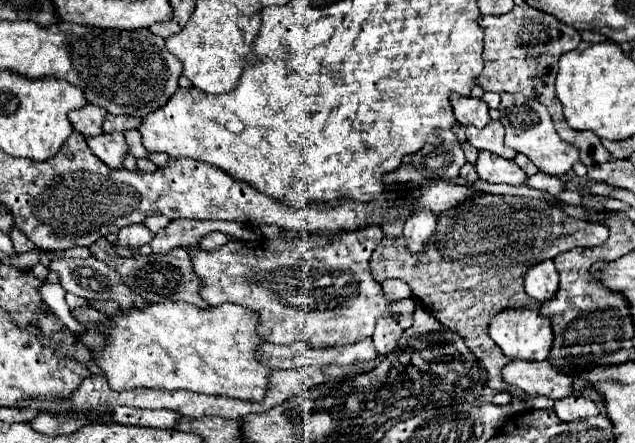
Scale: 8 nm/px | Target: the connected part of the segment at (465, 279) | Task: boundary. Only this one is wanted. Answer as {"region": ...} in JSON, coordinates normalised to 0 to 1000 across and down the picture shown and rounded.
{"region":[[[753,438],[746,451],[718,465],[715,474],[690,488],[690,510],[677,551],[671,555],[668,578],[649,578],[639,564],[636,537],[605,537],[583,582],[583,609],[592,637],[608,628],[630,628],[643,637],[649,664],[690,718],[702,740],[721,749],[734,767],[753,767],[769,754],[769,727],[775,713],[787,709],[797,695],[850,695],[850,682],[828,668],[825,659],[825,619],[828,609],[854,587],[872,582],[882,569],[910,560],[910,555],[945,555],[957,537],[957,515],[945,501],[907,497],[888,483],[879,465],[819,442],[778,442]]]}

